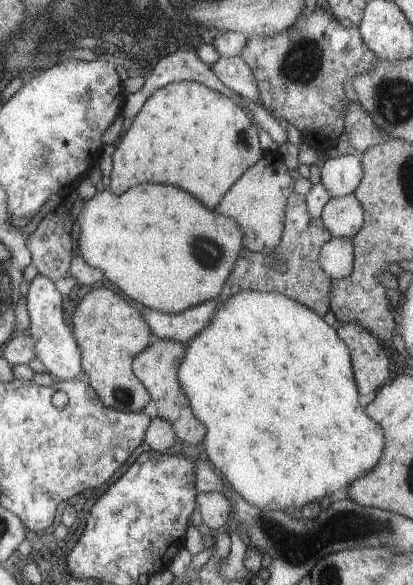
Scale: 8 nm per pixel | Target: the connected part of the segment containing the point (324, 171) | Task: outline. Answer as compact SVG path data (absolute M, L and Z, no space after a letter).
M342 155L326 158L320 167L320 183L330 197L352 193L362 179L360 156Z

